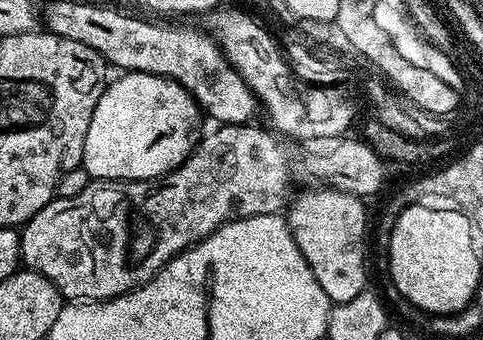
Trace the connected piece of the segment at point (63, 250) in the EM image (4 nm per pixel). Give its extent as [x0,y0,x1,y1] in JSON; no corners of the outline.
[21,122,387,302]

